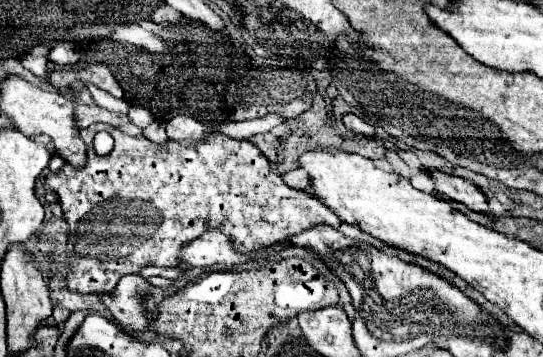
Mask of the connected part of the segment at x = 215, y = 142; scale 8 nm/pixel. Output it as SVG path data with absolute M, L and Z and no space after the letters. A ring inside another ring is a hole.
M91 124L89 128L81 130L81 138L87 144L87 166L75 170L73 166L63 166L61 172L49 174L45 182L51 190L57 192L65 220L69 224L69 242L67 242L67 256L69 264L75 272L69 274L67 286L69 290L77 290L79 294L113 294L117 282L125 274L135 274L145 266L165 266L165 268L179 268L183 262L177 258L177 250L205 234L205 230L225 230L233 242L237 242L237 250L253 252L263 246L269 246L279 240L287 240L303 230L309 230L317 224L329 224L343 232L345 236L367 240L375 248L383 250L385 254L397 256L405 262L423 266L435 272L431 266L433 262L407 254L403 250L385 246L381 240L367 236L365 232L345 226L325 204L317 198L307 196L301 190L289 188L281 176L271 168L269 160L263 152L247 140L233 140L229 136L209 136L207 142L199 146L181 146L179 142L169 142L167 148L149 142L143 136L129 136L115 126L109 124ZM99 130L107 130L115 138L115 146L111 154L99 156L93 150L93 138Z

